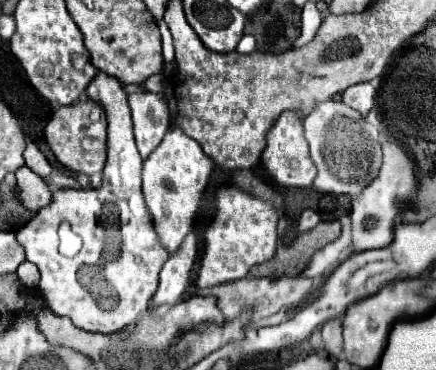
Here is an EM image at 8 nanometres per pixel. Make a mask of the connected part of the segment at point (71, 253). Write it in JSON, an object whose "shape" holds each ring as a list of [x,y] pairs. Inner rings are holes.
{"shape":[[[98,73],[92,79],[86,95],[104,107],[108,119],[106,135],[107,160],[100,187],[95,189],[58,189],[52,193],[48,207],[40,209],[34,219],[16,231],[18,243],[24,247],[26,259],[40,269],[42,283],[40,293],[54,313],[66,315],[72,323],[86,331],[112,333],[134,323],[146,309],[158,287],[158,273],[168,259],[168,251],[160,247],[156,229],[152,227],[152,215],[144,203],[142,193],[143,160],[136,149],[132,135],[132,119],[122,83],[116,77]]]}

